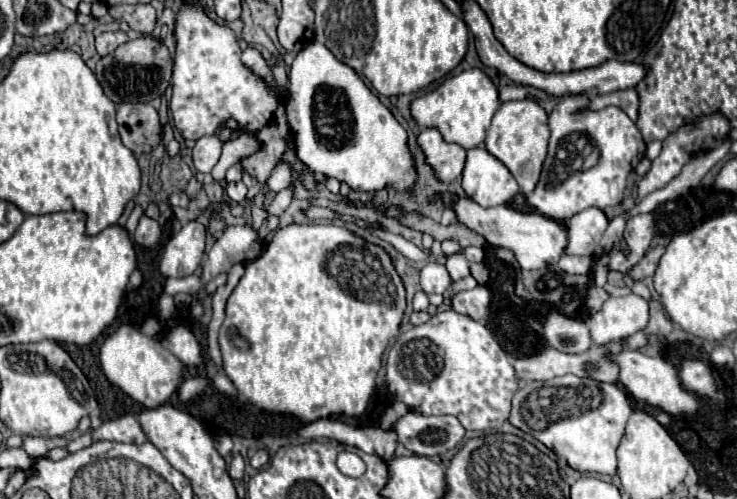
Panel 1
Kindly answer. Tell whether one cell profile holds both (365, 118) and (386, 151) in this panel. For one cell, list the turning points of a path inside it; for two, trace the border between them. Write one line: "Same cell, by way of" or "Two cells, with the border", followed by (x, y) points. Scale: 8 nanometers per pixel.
Same cell, by way of (378, 130)

